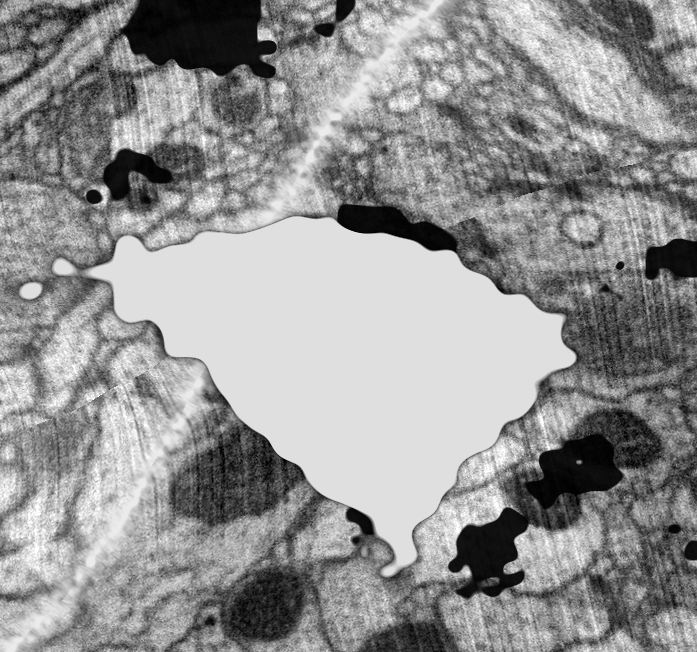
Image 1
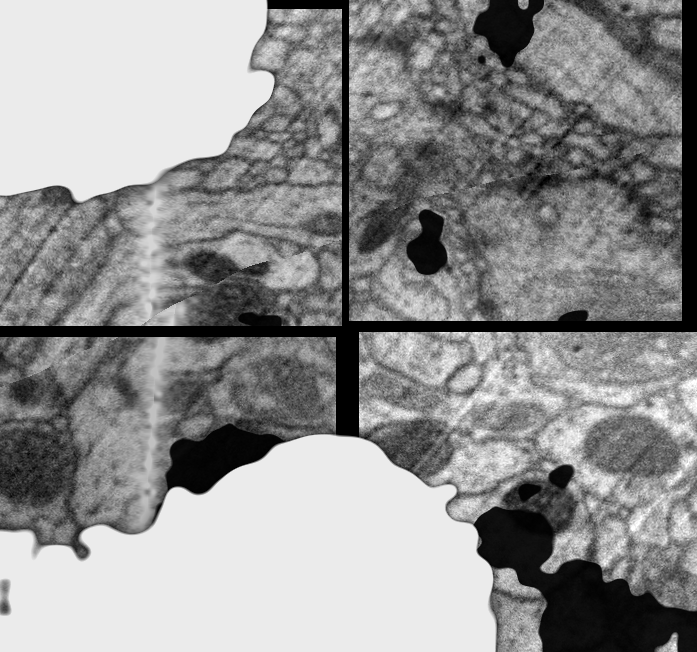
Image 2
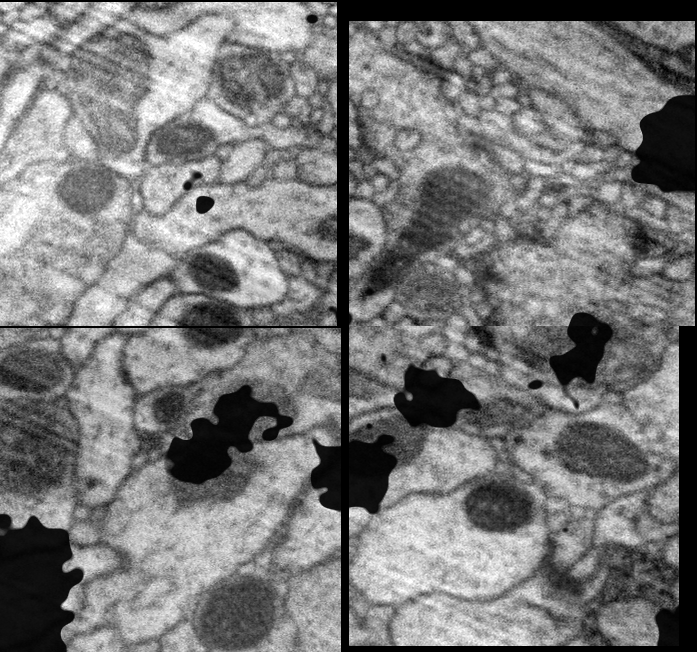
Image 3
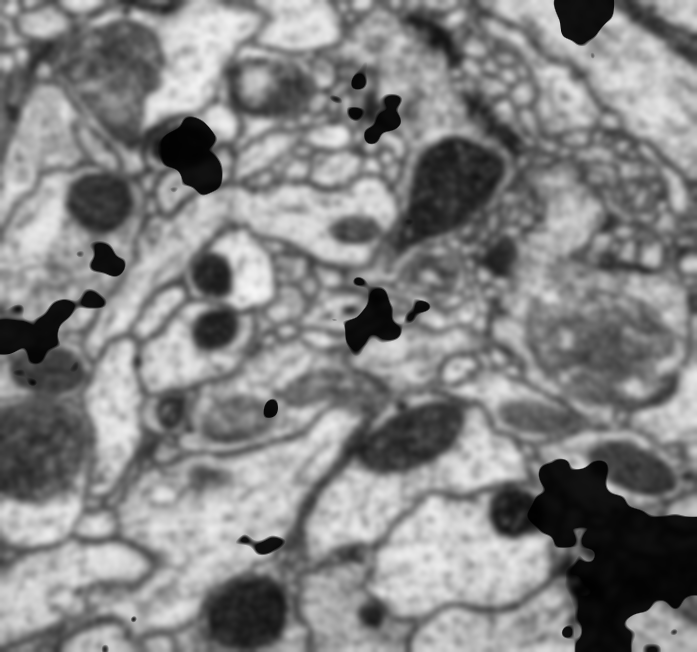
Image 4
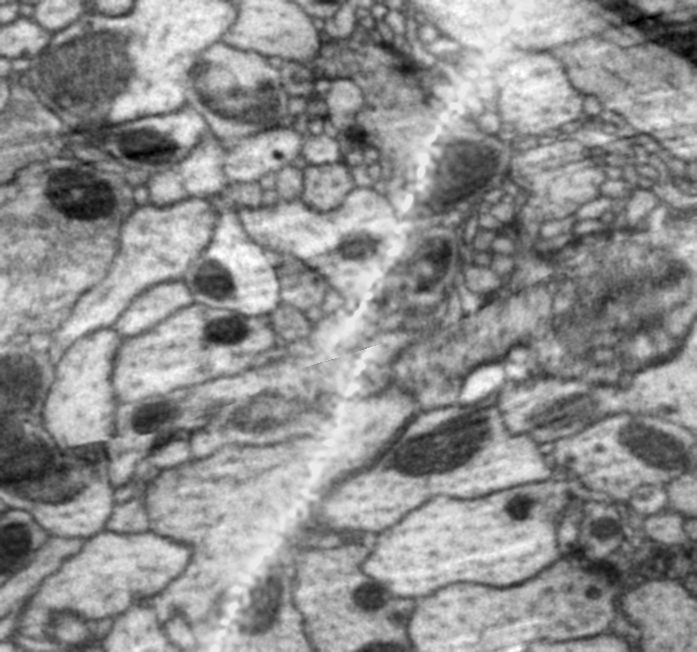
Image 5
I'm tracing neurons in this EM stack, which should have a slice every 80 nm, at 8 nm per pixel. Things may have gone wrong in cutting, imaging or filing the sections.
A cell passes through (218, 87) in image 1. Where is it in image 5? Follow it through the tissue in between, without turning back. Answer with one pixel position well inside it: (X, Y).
(235, 91)

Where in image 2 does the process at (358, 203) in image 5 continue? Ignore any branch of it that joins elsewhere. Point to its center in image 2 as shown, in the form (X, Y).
(320, 216)

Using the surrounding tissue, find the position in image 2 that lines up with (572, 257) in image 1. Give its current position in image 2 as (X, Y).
(539, 255)

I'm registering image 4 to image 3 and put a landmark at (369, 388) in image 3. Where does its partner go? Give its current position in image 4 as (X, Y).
(384, 386)

